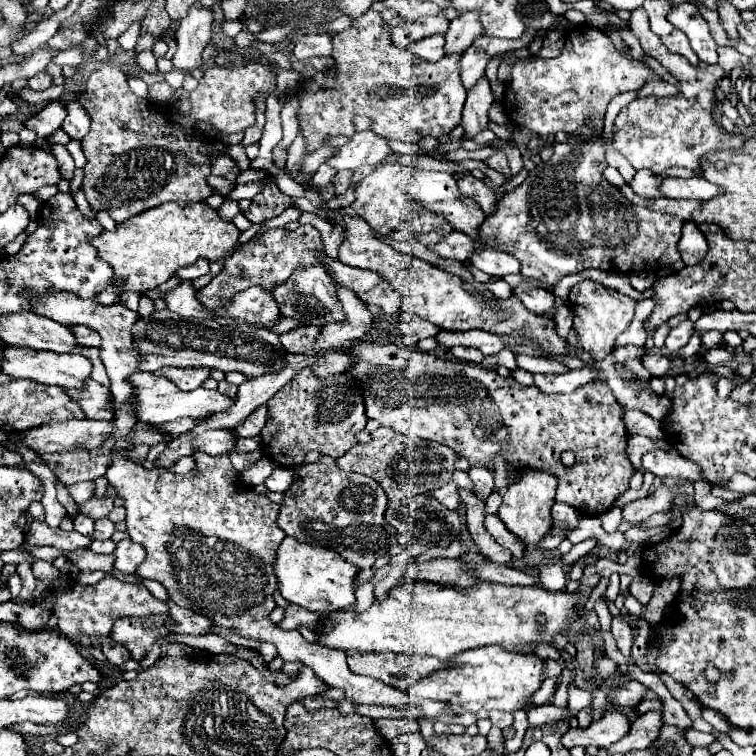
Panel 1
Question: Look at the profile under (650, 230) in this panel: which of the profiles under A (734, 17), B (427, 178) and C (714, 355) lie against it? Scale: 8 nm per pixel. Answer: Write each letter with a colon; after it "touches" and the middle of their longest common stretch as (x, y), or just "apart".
A: apart
B: touches (478, 229)
C: apart

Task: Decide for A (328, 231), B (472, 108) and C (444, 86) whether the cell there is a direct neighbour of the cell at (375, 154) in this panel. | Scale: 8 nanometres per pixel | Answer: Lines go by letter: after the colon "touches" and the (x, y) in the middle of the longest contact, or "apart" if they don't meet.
A: apart
B: apart
C: touches (380, 135)

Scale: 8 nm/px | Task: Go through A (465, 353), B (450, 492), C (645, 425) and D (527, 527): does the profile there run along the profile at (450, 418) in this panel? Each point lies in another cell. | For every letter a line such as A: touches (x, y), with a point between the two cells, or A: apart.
A: touches (467, 362)
B: apart
C: touches (624, 423)
D: touches (538, 469)

